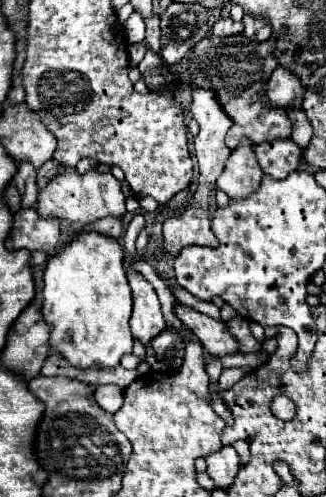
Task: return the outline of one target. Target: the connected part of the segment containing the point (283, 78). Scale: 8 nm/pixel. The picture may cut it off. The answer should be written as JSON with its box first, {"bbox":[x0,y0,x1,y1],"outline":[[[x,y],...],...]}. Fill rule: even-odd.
{"bbox":[267,66,303,108],"outline":[[[277,66],[275,72],[269,78],[267,84],[267,96],[271,100],[271,104],[275,106],[283,106],[283,108],[291,108],[293,106],[301,106],[303,102],[303,84],[299,78],[295,78],[295,74],[291,70],[287,70],[285,66]]]}

